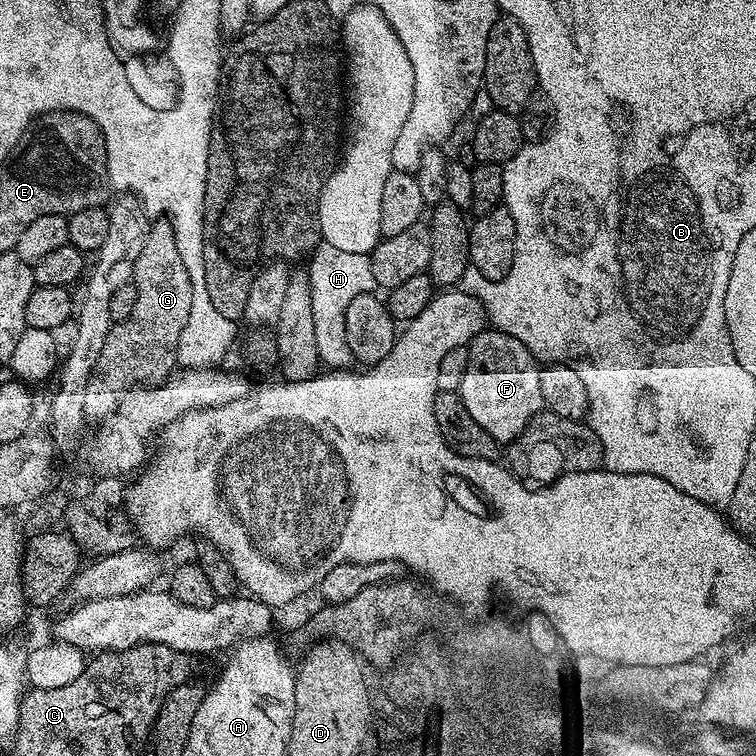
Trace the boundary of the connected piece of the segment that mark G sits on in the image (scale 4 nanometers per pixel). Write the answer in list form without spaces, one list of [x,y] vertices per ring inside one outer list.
[[[160,218],[151,221],[146,242],[133,264],[130,282],[138,290],[138,302],[134,302],[134,314],[130,314],[130,318],[113,323],[97,365],[90,374],[84,412],[89,421],[107,420],[129,392],[141,386],[163,384],[177,367],[176,348],[190,318],[192,291],[171,223]]]

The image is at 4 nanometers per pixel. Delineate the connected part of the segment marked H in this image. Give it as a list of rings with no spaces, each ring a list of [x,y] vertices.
[[[321,243],[311,253],[312,261],[306,265],[310,282],[310,302],[313,306],[314,338],[318,344],[321,365],[328,370],[348,370],[354,361],[350,354],[350,346],[346,346],[346,330],[344,315],[346,306],[358,298],[358,294],[377,291],[371,255],[349,254],[346,250],[338,250],[335,246]]]

